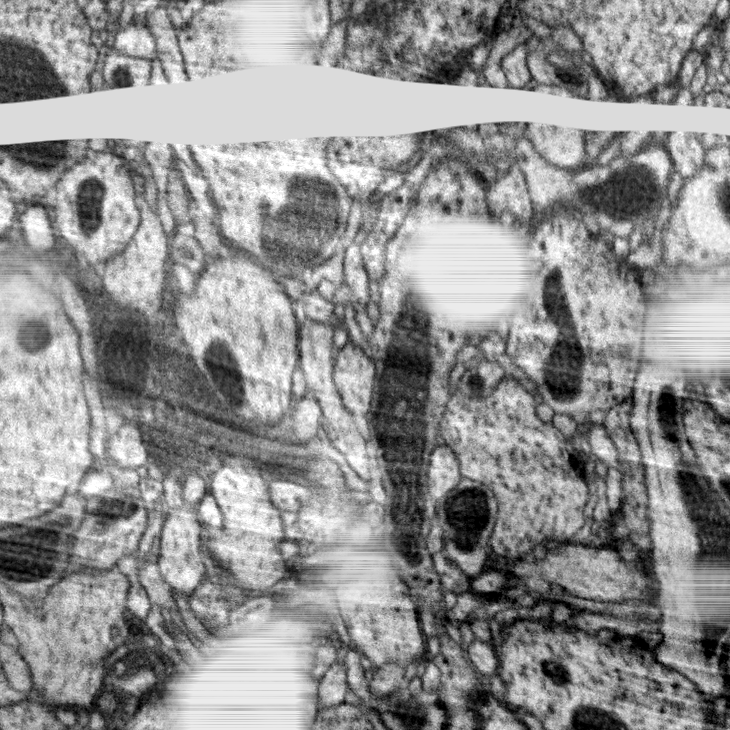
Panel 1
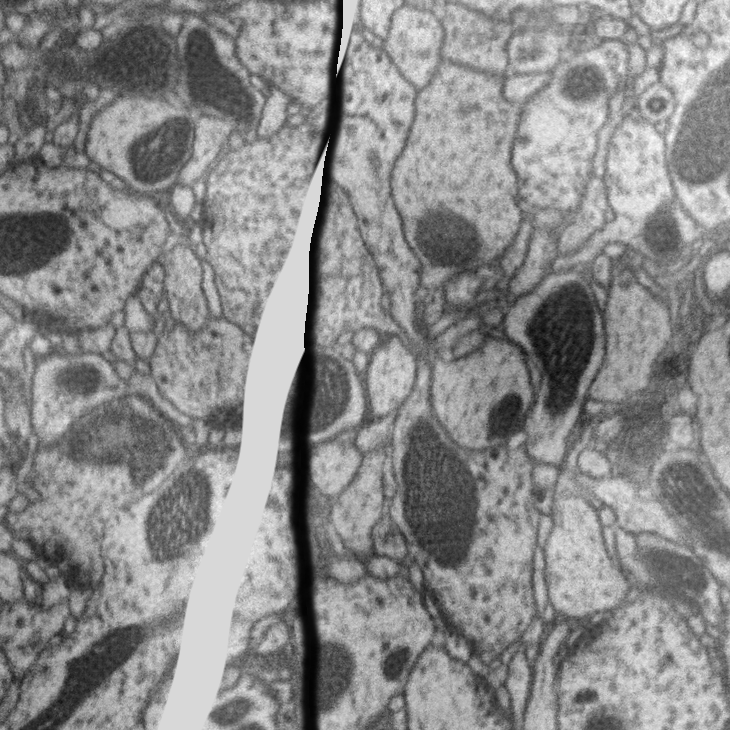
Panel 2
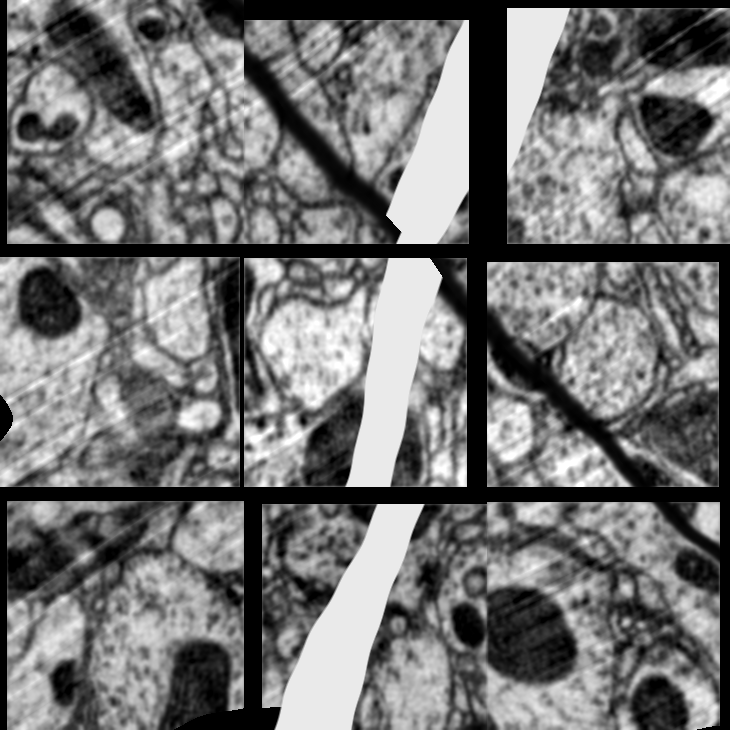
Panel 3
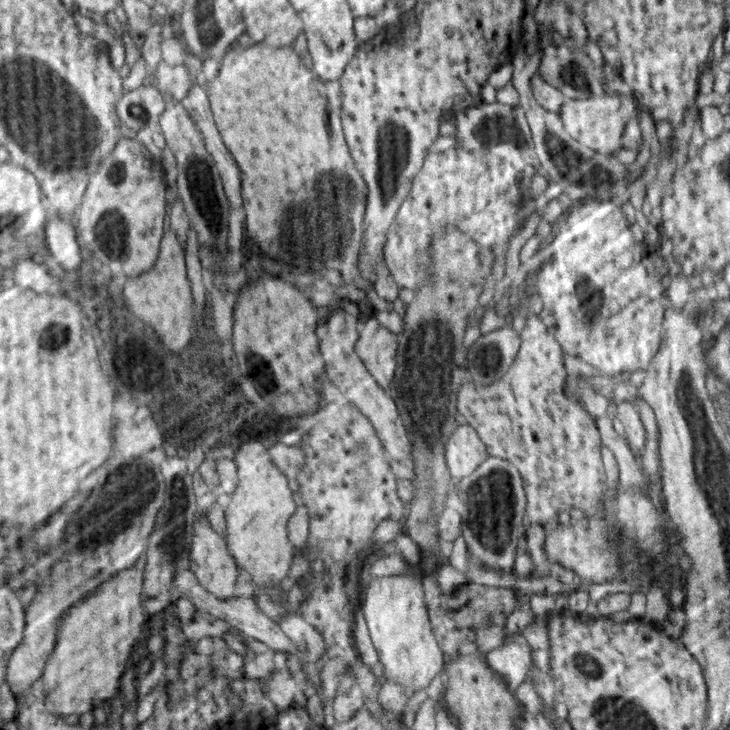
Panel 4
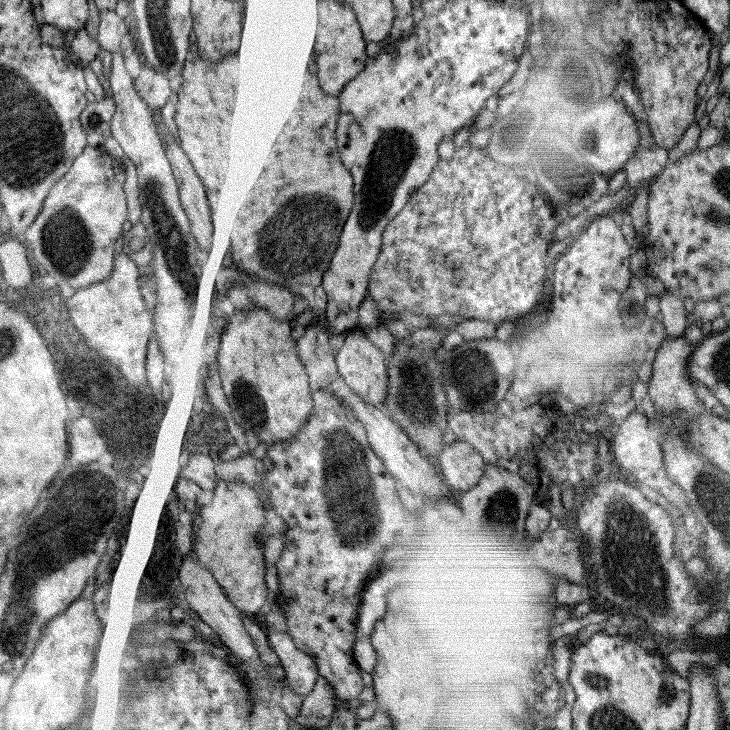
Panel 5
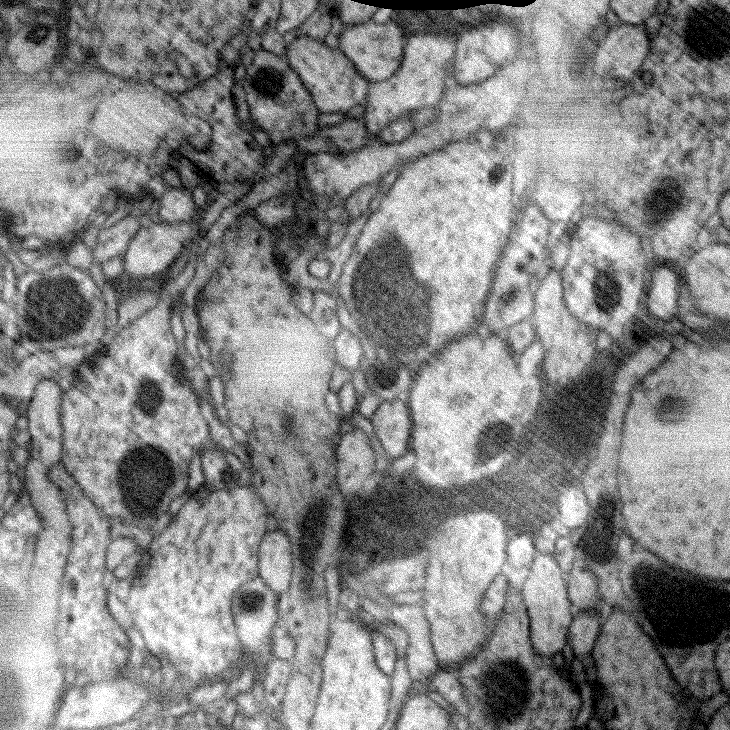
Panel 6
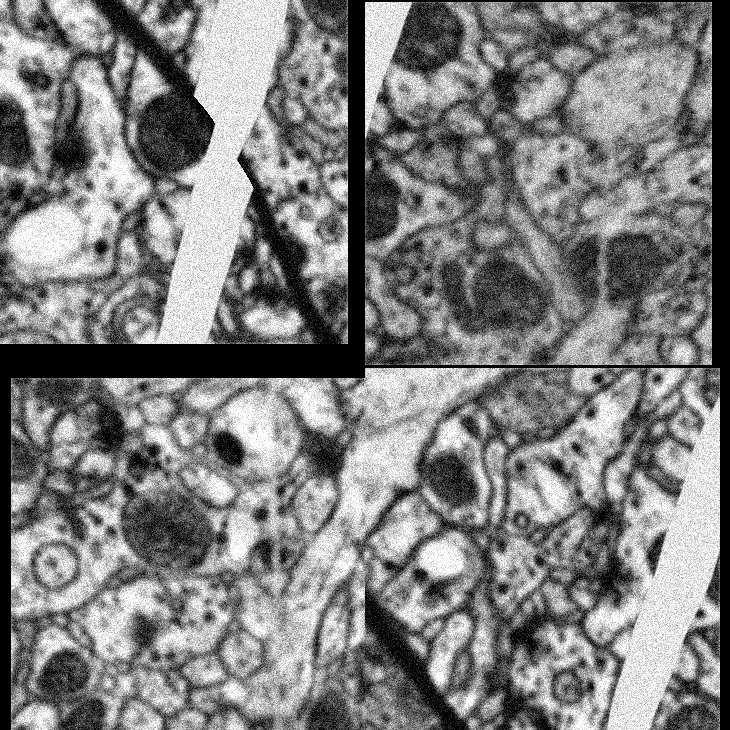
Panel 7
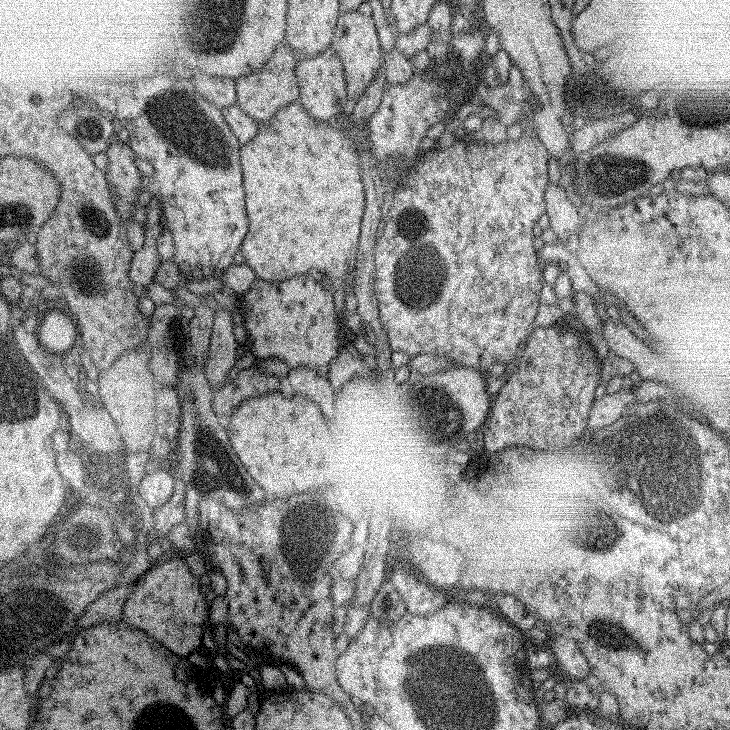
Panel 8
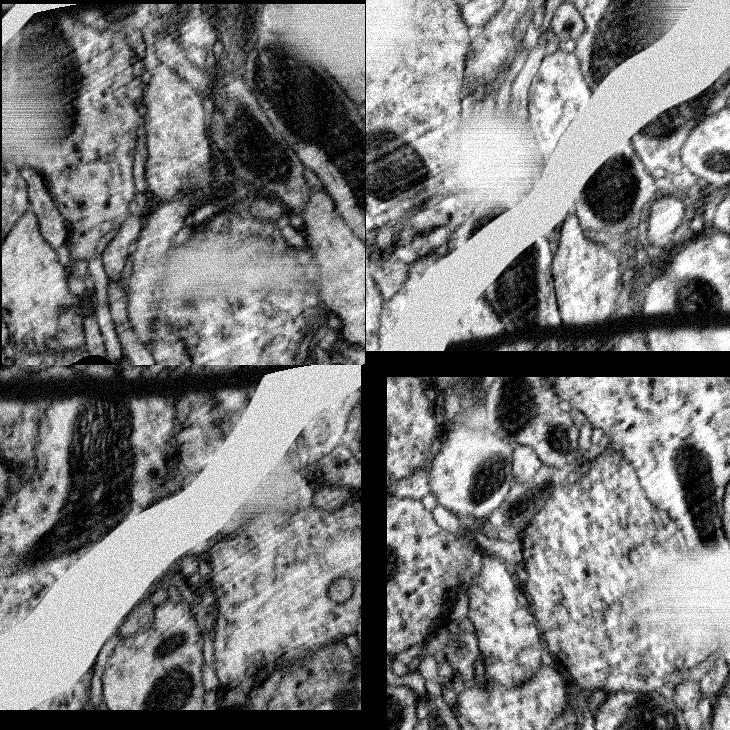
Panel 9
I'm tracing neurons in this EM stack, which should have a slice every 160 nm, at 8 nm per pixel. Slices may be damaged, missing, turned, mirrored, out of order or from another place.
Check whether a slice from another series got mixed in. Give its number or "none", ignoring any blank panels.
7

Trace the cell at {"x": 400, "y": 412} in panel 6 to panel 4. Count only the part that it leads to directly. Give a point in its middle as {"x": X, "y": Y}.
{"x": 345, "y": 368}

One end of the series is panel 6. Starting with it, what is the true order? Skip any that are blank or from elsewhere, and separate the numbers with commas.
6, 1, 4, 5, 9, 2, 3, 8

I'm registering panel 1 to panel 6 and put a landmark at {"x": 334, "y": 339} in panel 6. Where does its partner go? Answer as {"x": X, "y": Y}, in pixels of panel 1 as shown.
{"x": 369, "y": 247}

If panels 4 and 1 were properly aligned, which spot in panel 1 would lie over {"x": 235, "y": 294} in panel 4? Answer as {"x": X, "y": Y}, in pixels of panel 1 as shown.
{"x": 207, "y": 297}

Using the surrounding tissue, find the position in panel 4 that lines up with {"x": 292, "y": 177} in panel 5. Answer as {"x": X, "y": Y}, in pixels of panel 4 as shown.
{"x": 298, "y": 163}

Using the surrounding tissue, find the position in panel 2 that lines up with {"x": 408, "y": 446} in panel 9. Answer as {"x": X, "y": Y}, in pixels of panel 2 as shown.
{"x": 72, "y": 118}

